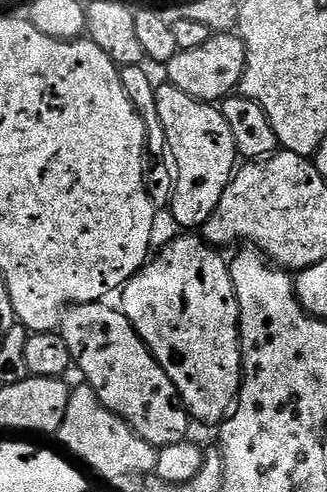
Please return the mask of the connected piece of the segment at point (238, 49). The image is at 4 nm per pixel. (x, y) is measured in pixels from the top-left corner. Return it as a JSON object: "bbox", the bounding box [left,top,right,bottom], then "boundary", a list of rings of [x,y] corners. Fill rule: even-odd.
{"bbox":[165,33,247,105],"boundary":[[[215,33],[209,41],[205,41],[205,45],[197,45],[197,49],[178,51],[165,65],[165,79],[181,89],[181,93],[189,93],[189,97],[215,105],[242,84],[246,68],[247,50],[242,38],[235,33]]]}

